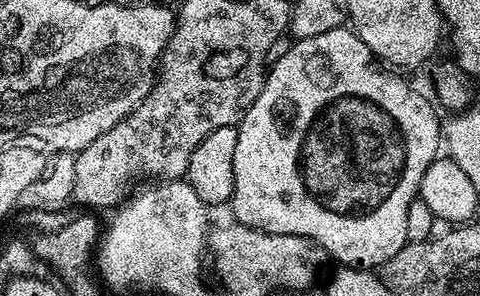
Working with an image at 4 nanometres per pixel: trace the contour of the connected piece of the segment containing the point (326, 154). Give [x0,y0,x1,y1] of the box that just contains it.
[229,28,441,268]

